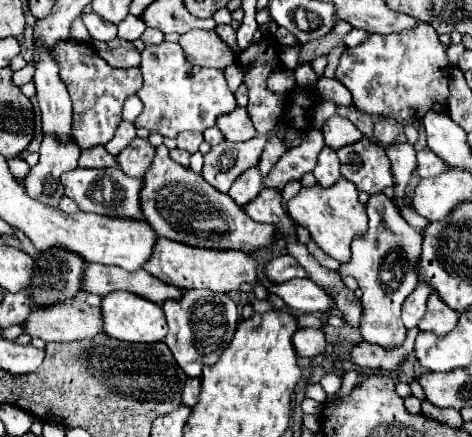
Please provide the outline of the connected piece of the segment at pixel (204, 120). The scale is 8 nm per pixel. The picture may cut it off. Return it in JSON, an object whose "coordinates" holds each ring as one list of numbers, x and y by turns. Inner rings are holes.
{"coordinates":[[165,40,157,46,145,46,139,68,143,72,143,88,137,96,143,102,143,112,135,120,135,128,147,128,165,138,175,138,185,130,203,132,215,124,217,116,229,114,235,108,235,98,227,88,223,72,193,66,179,44]]}

